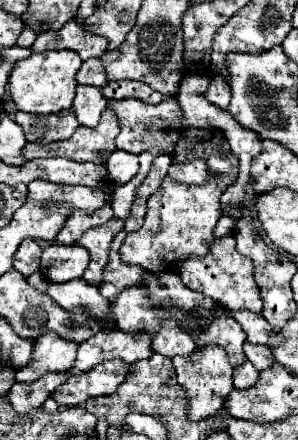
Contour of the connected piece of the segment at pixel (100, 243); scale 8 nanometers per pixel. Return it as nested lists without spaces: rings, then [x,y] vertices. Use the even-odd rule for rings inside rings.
[[[111,218],[109,222],[105,222],[103,226],[91,228],[87,230],[75,244],[83,246],[89,250],[91,254],[91,262],[89,268],[85,270],[83,278],[87,282],[93,282],[93,286],[97,286],[97,282],[101,282],[101,270],[105,268],[105,262],[109,260],[109,246],[111,240],[117,232],[121,232],[125,226],[125,222],[121,218]]]

